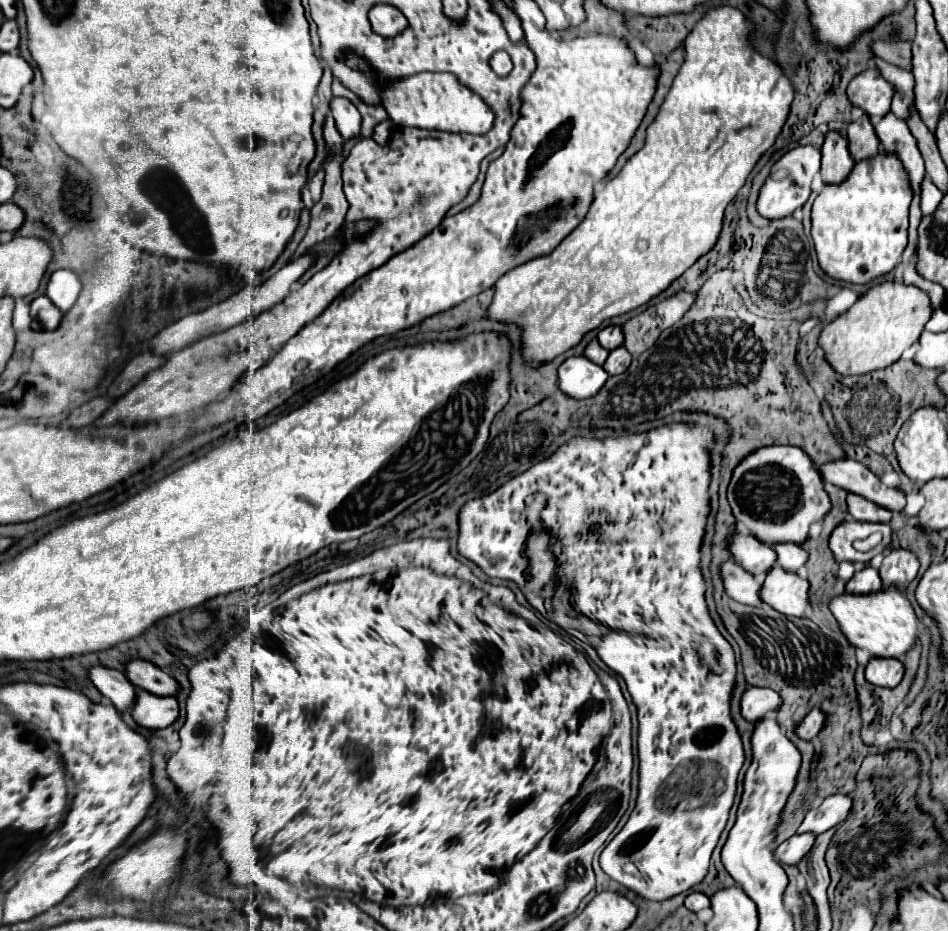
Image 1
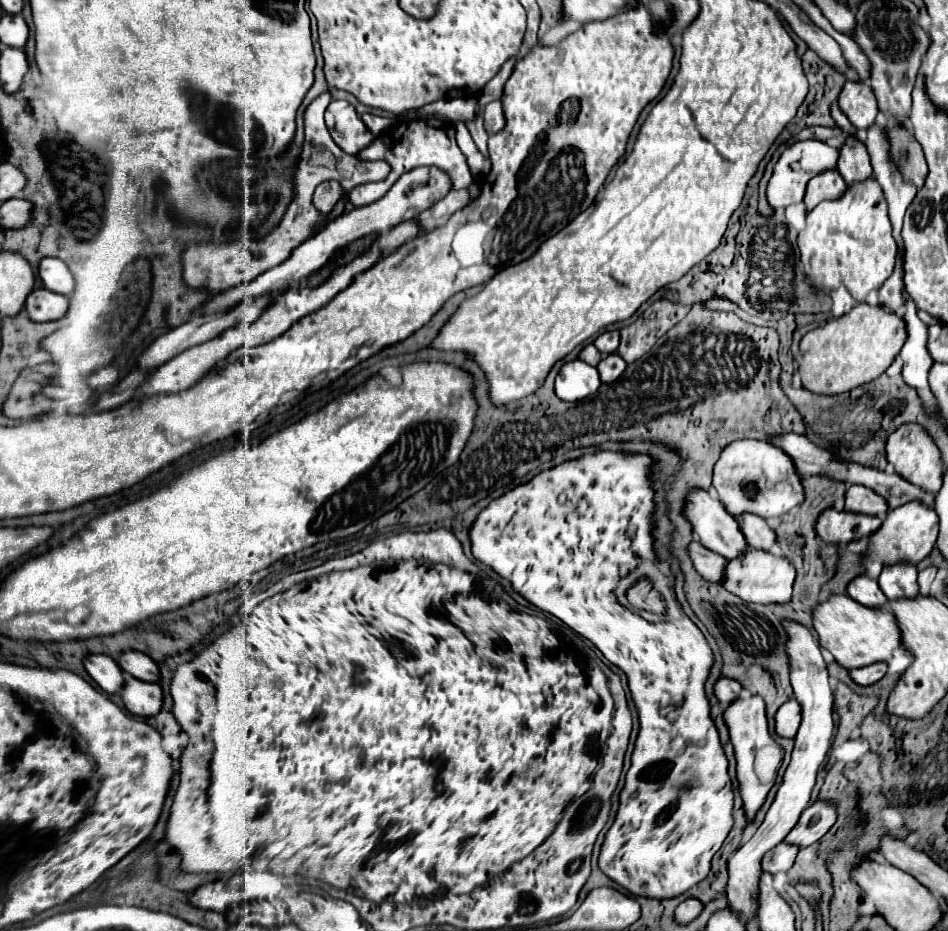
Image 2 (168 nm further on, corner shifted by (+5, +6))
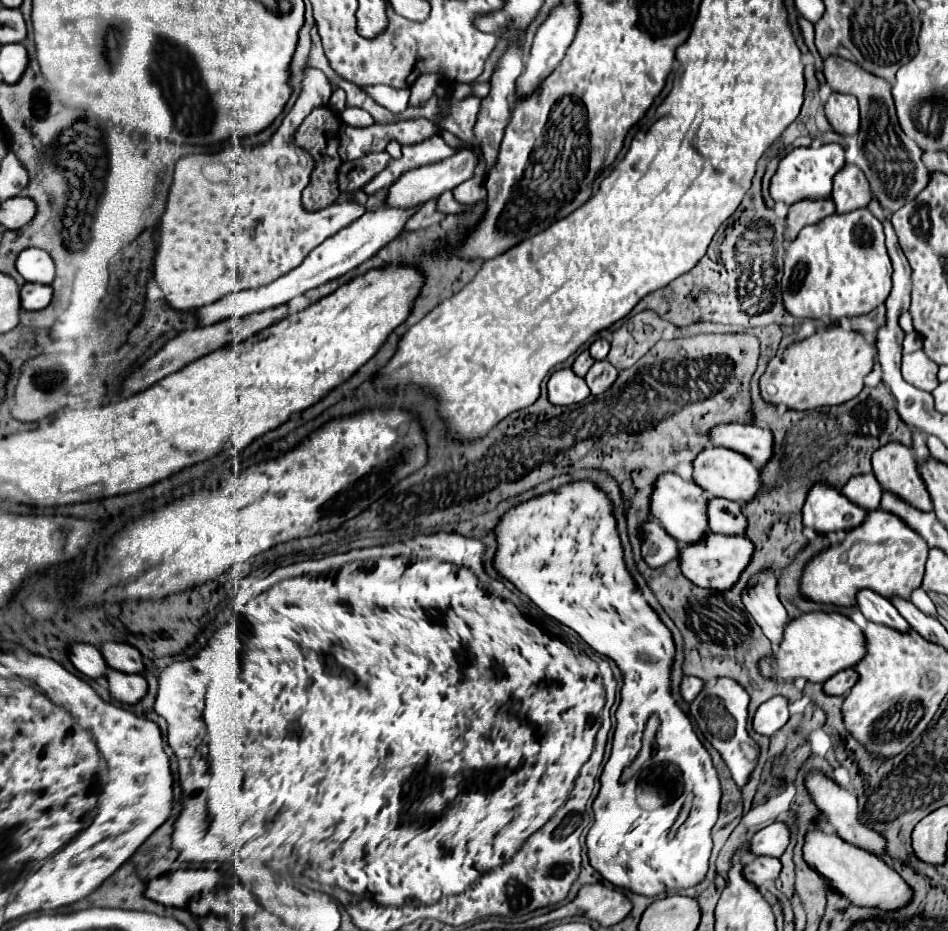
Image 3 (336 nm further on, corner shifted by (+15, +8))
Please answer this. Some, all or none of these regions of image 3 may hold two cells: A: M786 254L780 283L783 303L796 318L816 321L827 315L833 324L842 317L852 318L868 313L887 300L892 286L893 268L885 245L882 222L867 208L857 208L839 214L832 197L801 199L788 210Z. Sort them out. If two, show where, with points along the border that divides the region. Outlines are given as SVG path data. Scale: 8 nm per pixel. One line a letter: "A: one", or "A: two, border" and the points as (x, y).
A: two, border (836, 212), (810, 225), (803, 226), (787, 242)

